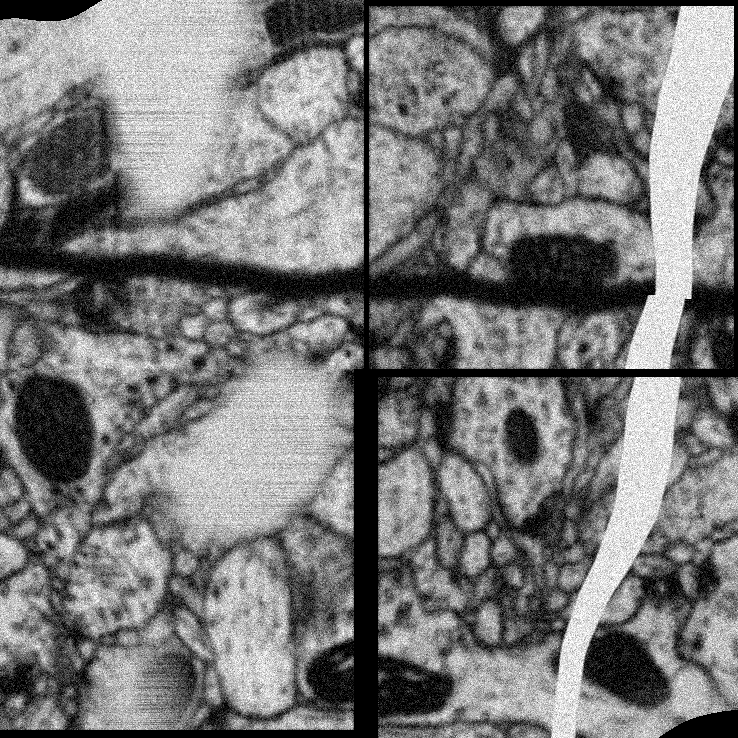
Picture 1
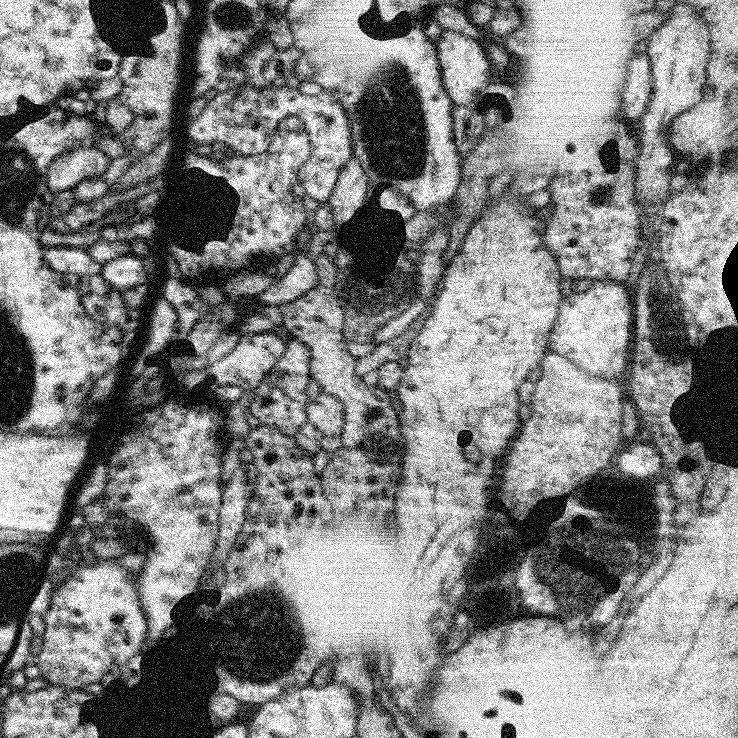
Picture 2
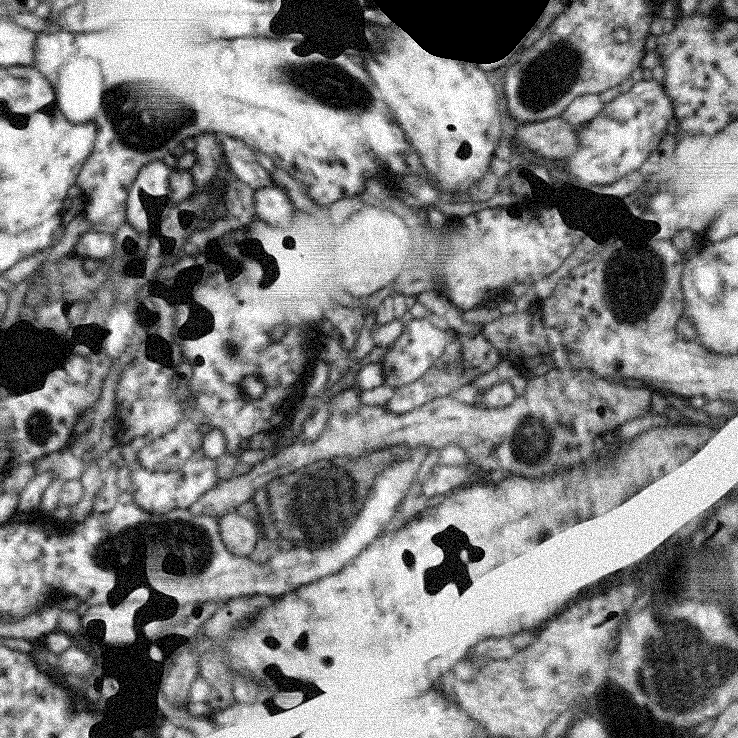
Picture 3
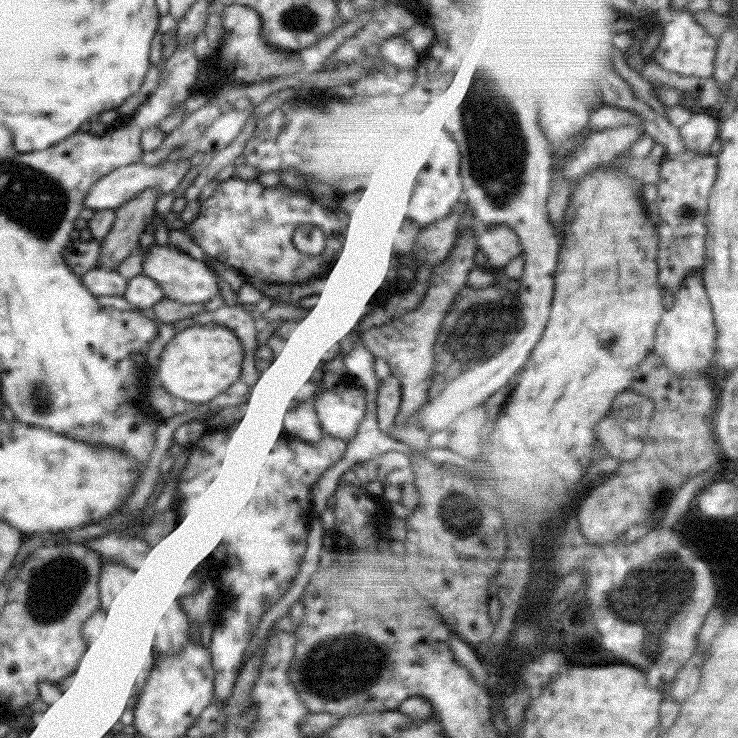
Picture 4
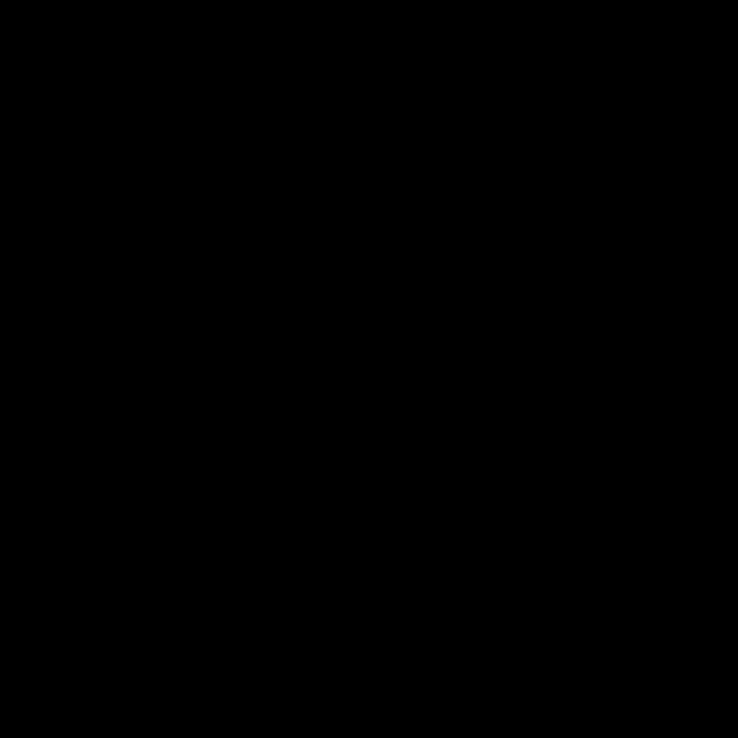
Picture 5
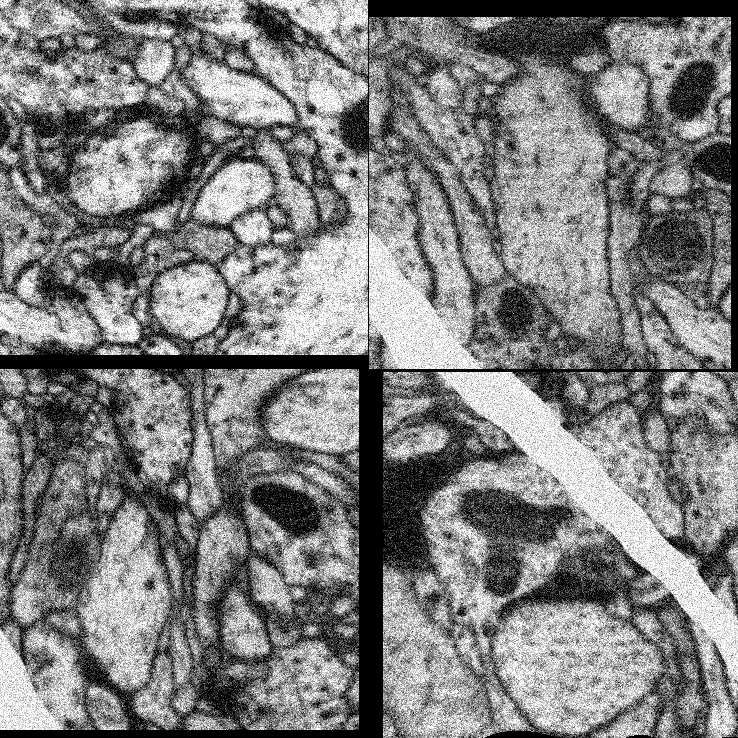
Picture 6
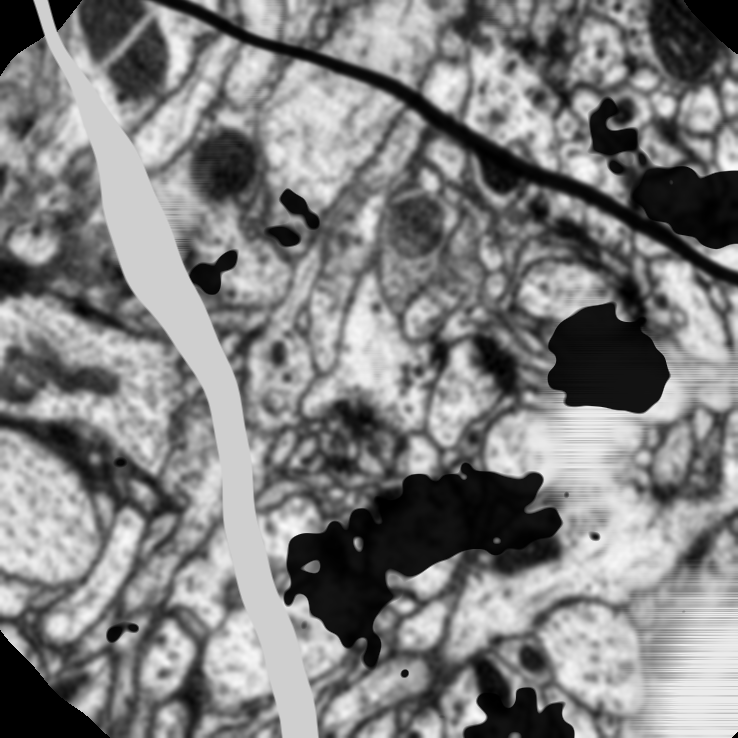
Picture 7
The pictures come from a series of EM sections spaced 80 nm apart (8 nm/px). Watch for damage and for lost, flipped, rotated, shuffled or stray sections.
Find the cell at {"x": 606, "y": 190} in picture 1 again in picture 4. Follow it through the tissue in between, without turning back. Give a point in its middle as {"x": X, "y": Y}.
{"x": 561, "y": 113}

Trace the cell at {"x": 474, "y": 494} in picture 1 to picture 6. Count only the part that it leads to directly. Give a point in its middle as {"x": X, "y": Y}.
{"x": 238, "y": 187}

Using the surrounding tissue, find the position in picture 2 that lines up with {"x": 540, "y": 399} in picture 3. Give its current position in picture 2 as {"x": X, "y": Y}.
{"x": 346, "y": 464}

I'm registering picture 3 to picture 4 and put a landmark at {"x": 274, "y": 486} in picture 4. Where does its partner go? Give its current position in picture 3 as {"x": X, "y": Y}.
{"x": 482, "y": 263}

